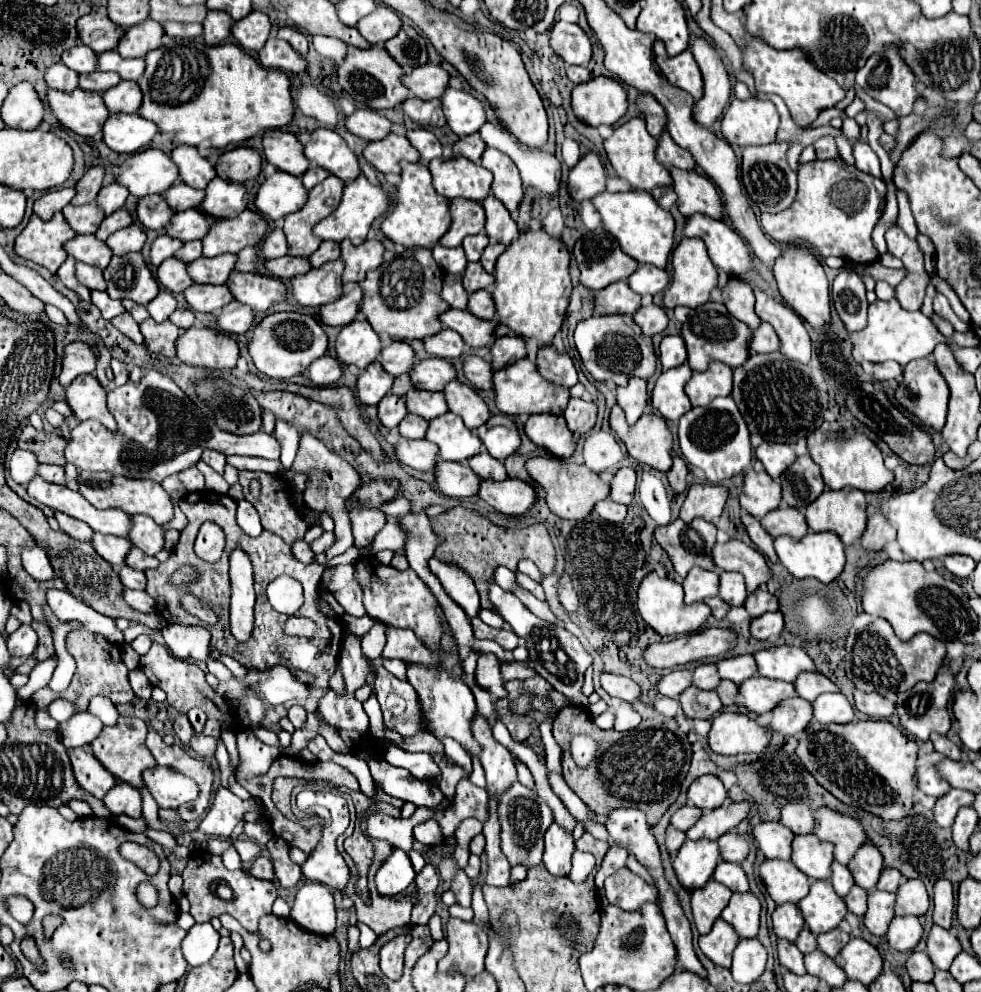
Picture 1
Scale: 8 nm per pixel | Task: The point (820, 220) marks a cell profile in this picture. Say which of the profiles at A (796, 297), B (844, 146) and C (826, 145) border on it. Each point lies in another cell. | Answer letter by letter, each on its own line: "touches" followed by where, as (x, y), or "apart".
A: touches (805, 248)
B: touches (845, 162)
C: touches (827, 159)

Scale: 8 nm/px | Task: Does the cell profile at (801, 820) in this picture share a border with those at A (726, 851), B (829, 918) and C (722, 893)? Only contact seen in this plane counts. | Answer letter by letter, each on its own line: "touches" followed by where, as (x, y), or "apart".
A: apart
B: apart
C: apart

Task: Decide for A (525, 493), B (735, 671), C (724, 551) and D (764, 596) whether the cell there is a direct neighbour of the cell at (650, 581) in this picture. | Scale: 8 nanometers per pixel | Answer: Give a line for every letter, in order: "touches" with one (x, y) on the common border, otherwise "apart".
A: apart
B: apart
C: apart
D: apart

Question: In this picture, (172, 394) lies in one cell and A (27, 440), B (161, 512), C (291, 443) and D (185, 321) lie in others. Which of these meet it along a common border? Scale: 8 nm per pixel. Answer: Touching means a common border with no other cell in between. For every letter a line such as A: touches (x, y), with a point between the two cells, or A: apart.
A: touches (64, 452)
B: touches (120, 475)
C: touches (278, 444)
D: apart

